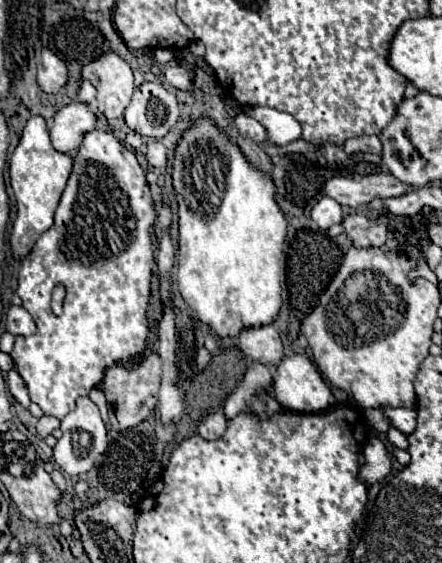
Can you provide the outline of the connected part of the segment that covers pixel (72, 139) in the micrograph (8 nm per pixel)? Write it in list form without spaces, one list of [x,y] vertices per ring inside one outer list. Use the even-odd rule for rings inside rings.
[[[70,103],[62,107],[56,115],[50,131],[50,141],[56,151],[62,153],[76,153],[82,137],[92,131],[96,125],[96,109],[84,103]]]

